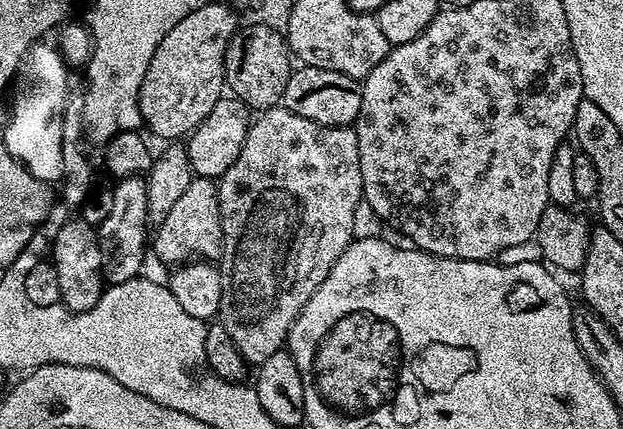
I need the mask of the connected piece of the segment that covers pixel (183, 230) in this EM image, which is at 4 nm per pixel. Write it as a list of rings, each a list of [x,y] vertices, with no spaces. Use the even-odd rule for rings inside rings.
[[[192,178],[189,189],[169,209],[165,221],[157,225],[153,235],[153,255],[163,263],[179,265],[198,257],[203,261],[215,261],[223,253],[223,230],[219,212],[219,188],[214,179]]]

